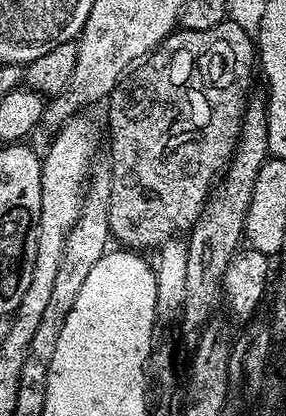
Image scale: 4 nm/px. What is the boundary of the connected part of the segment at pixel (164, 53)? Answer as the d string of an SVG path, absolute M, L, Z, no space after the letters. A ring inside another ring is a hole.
M226 20L220 22L215 28L206 30L182 30L180 28L174 30L128 77L118 82L117 87L113 89L113 93L107 99L107 105L109 105L109 154L113 157L113 176L111 175L108 181L110 232L116 241L117 238L121 241L118 243L122 247L134 252L146 252L145 250L151 249L152 246L163 245L168 238L173 238L176 234L184 235L192 230L194 224L199 220L201 209L205 206L205 201L209 198L219 175L226 167L222 159L231 158L233 149L237 146L237 134L241 130L245 104L251 97L249 85L253 82L253 66L255 70L254 39L239 23Z

